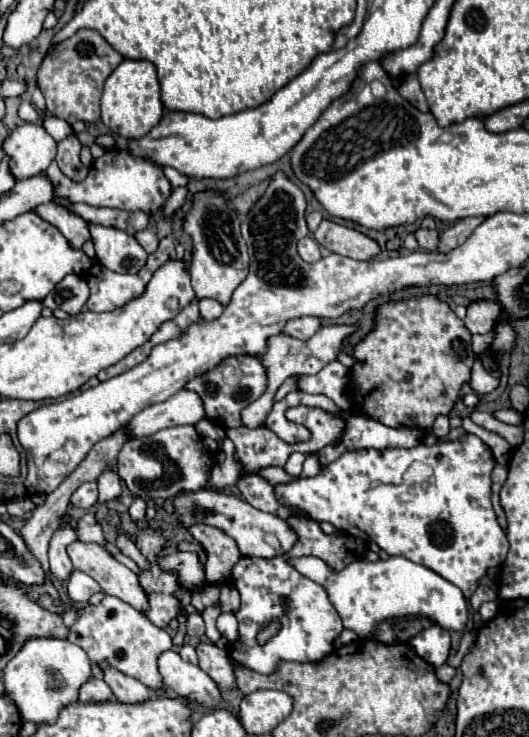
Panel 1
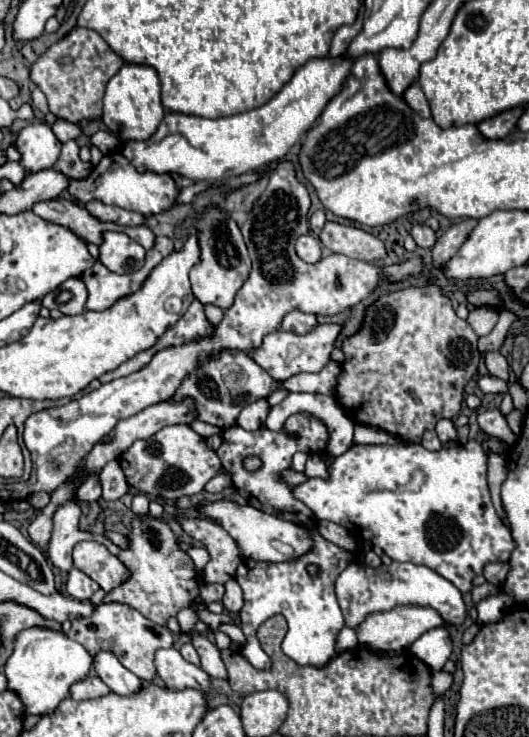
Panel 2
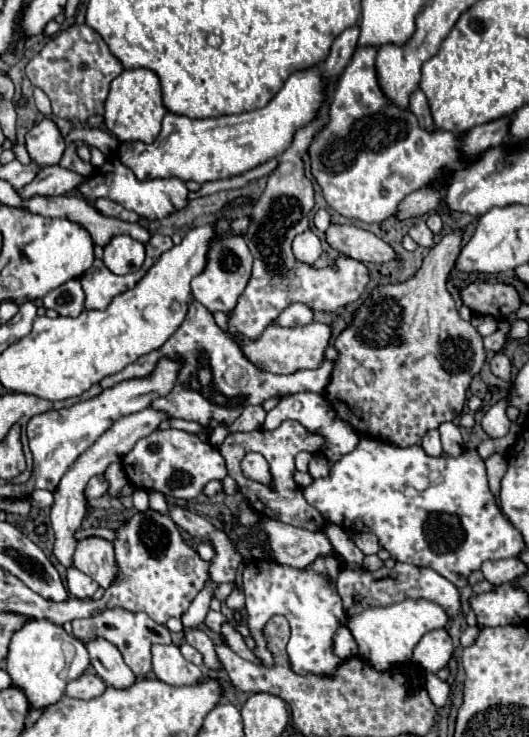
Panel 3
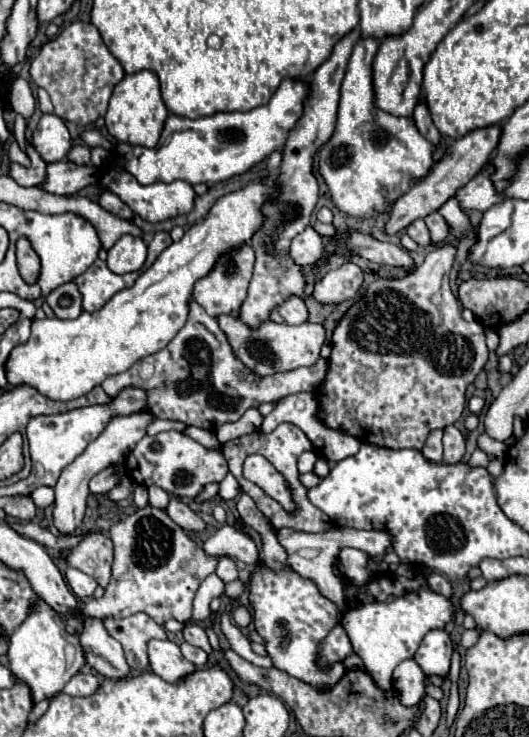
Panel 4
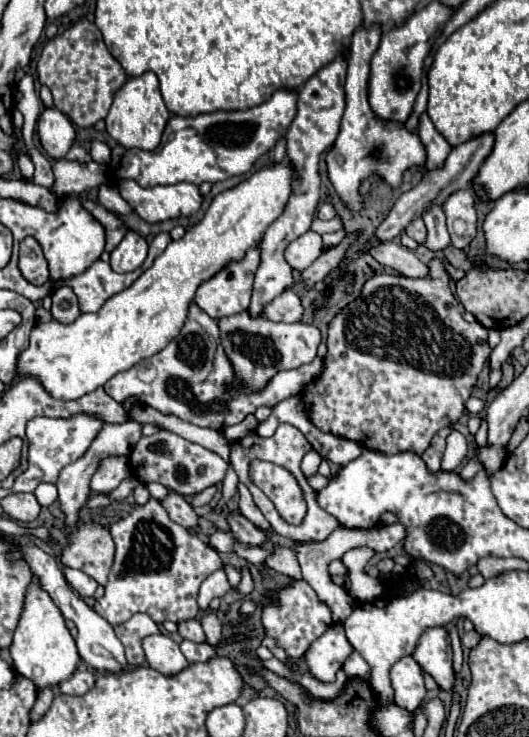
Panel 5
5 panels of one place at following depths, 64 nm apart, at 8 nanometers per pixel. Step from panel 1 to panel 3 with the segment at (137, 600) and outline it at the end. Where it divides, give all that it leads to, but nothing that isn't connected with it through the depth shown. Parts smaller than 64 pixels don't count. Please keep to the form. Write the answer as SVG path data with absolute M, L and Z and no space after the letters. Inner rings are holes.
M86 538L76 544L72 566L94 578L102 588L108 588L116 576L114 546L104 538Z

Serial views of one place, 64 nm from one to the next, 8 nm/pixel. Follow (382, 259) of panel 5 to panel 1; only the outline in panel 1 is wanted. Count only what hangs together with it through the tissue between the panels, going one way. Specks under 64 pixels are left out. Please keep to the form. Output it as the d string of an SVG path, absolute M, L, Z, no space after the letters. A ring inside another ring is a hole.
M322 220L320 228L314 232L314 238L330 252L336 252L354 260L372 260L380 254L380 246L376 240L368 238L366 234L354 228L346 228L330 220Z

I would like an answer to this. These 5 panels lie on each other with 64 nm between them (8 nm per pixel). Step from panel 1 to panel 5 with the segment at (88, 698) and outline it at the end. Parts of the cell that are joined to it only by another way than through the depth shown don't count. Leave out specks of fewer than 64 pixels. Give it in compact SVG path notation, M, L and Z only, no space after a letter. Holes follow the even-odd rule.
M76 670L68 680L58 684L62 694L86 694L94 686L94 674L88 670Z

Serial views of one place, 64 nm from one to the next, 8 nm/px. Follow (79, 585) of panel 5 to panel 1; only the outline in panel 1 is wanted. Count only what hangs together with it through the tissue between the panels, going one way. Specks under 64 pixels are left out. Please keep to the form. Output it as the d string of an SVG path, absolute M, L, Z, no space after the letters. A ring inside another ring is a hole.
M74 570L74 572L70 574L70 578L68 578L66 590L68 590L68 596L70 596L74 602L86 604L88 598L90 598L92 594L100 592L102 588L100 588L98 582L92 580L88 574L84 574L84 572L80 572L80 570Z

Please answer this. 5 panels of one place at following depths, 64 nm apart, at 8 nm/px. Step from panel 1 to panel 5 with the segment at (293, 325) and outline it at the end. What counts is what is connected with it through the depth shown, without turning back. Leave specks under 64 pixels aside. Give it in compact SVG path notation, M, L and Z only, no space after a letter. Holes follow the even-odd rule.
M284 290L280 296L264 306L262 316L272 322L298 322L302 316L300 298L292 290Z

